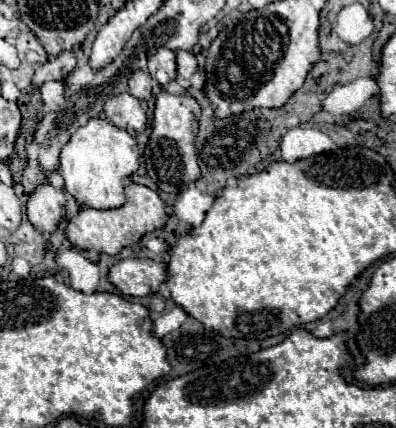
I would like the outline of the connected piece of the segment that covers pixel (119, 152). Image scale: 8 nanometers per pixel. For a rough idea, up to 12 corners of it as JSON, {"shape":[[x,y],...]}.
{"shape":[[90,118],[60,152],[66,190],[108,210],[138,170],[134,136]]}

